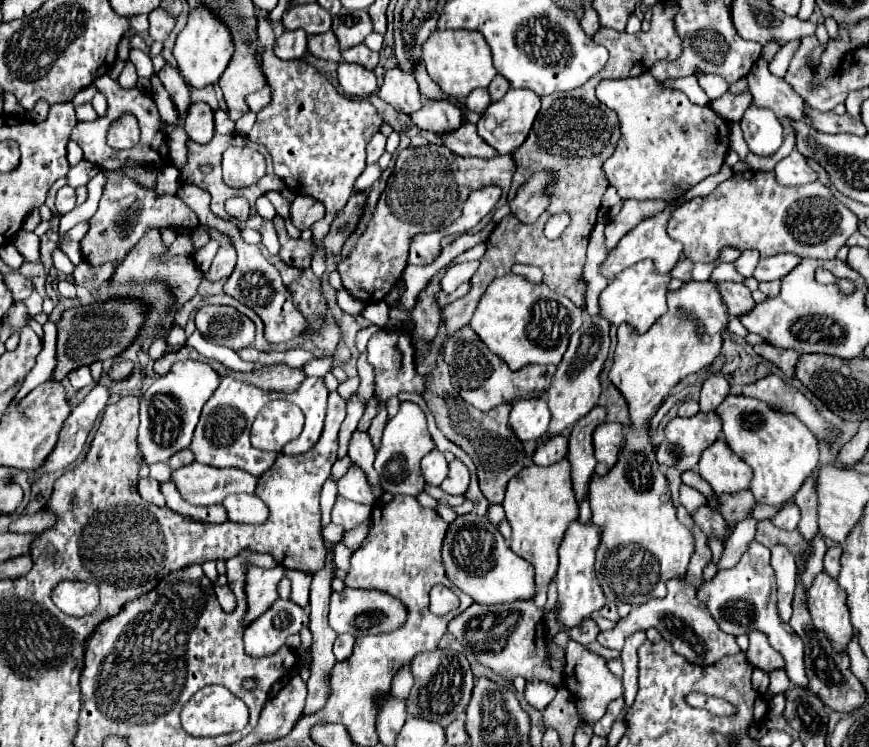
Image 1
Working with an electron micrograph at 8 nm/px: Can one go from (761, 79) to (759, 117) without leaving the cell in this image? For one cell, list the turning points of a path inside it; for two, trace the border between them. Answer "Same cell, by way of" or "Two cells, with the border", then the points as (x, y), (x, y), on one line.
Two cells, with the border (750, 104), (756, 105), (760, 108), (767, 108), (768, 110), (774, 112), (776, 118), (778, 118), (780, 124), (785, 128), (786, 132)

